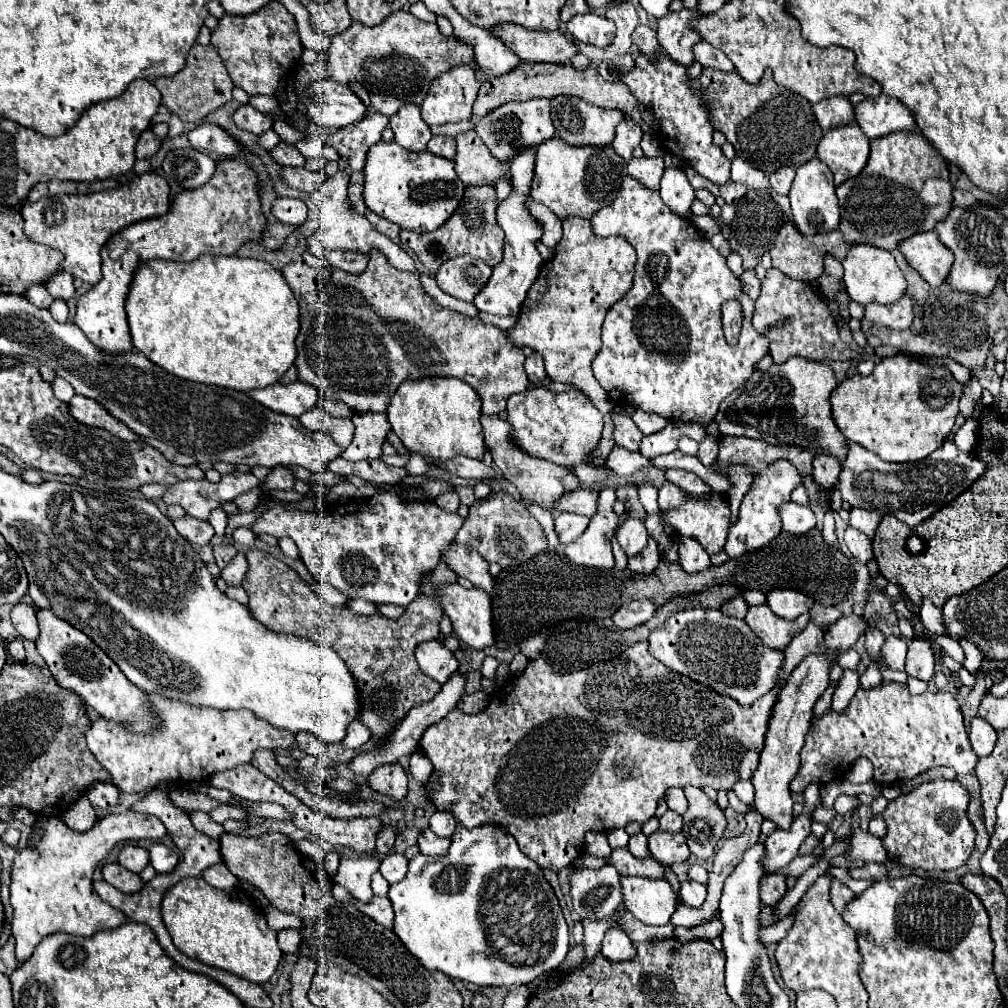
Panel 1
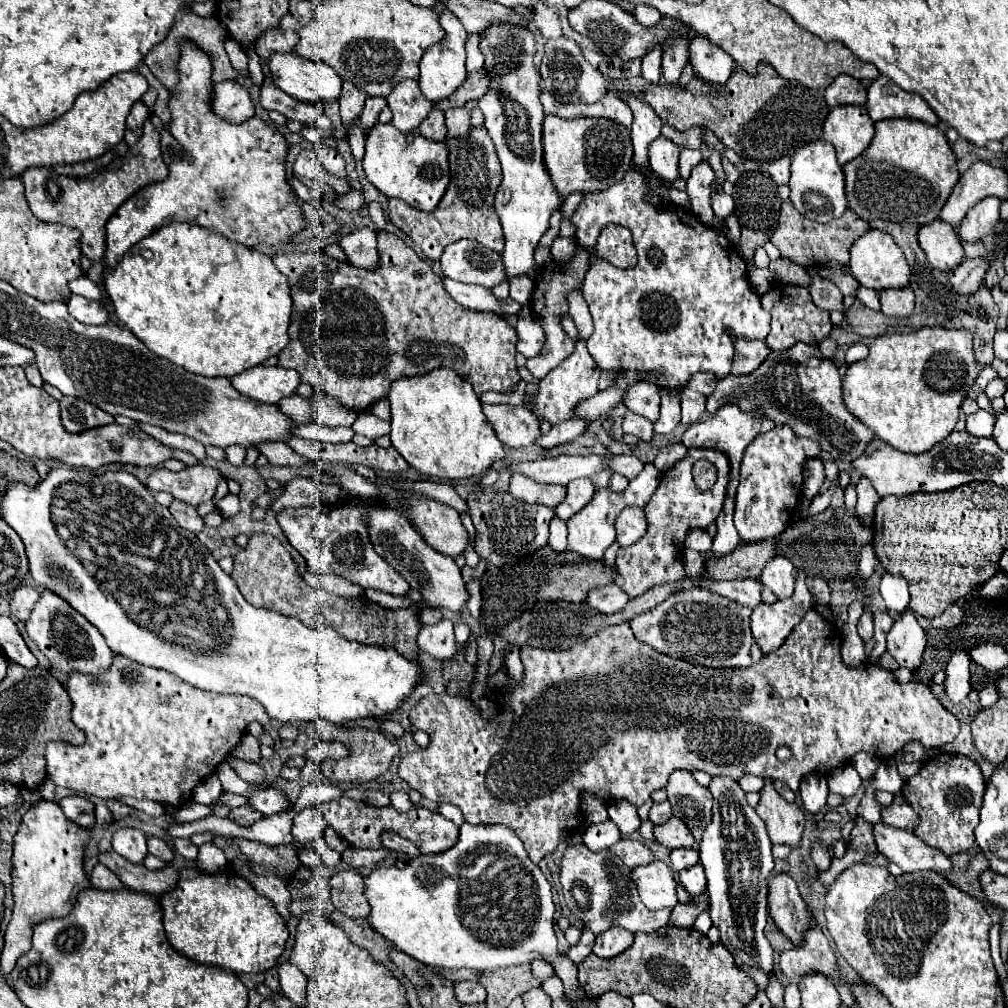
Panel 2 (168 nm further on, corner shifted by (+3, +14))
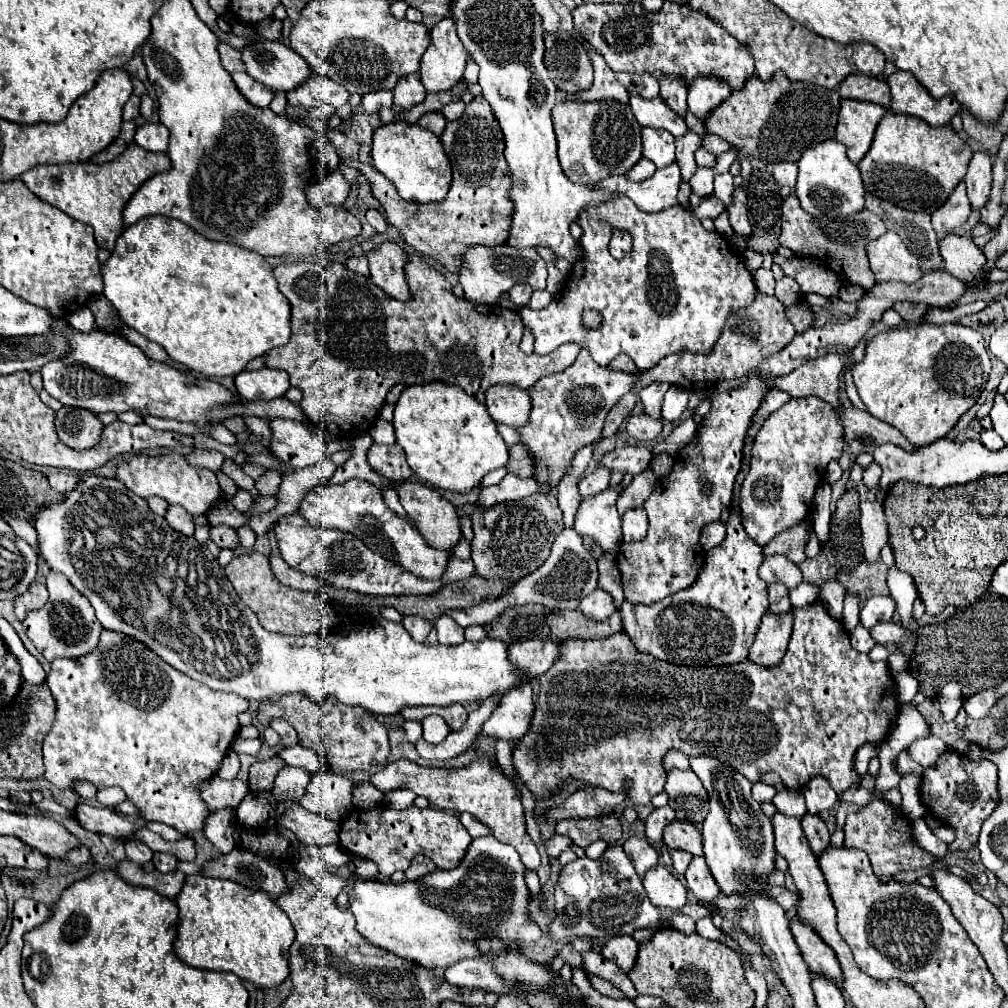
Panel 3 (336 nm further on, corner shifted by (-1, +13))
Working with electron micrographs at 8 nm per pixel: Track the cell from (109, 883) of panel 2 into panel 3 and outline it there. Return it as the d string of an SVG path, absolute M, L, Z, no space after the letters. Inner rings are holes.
M81 846L80 848L71 850L66 855L64 860L74 865L82 865L85 864L85 862L90 861L90 858L91 858L91 854L89 850L85 846Z

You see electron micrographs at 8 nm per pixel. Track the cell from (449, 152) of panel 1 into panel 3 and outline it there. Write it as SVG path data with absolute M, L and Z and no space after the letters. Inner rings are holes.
M430 112L430 114L424 114L424 116L418 120L418 124L420 124L422 128L434 132L436 136L440 136L440 134L444 132L446 120L444 120L444 116L442 116L440 112Z

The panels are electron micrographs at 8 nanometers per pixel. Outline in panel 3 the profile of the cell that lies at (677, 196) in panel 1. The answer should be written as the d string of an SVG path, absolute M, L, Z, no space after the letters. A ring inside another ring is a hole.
M642 128L642 144L644 144L644 158L652 160L656 168L670 166L674 158L674 136L666 130L656 128Z

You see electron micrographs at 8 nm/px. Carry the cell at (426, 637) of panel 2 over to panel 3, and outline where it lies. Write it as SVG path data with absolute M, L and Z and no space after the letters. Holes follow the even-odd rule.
M440 616L436 620L436 632L438 632L438 642L446 646L456 646L464 642L464 628L460 628L452 618Z

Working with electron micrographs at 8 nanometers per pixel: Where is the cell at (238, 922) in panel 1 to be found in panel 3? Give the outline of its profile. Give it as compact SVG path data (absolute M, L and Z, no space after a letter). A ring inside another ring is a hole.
M188 876L184 888L180 890L176 904L180 908L180 922L178 922L178 936L174 940L176 956L202 970L224 970L232 972L242 980L254 982L258 988L272 988L284 982L290 974L288 968L288 948L294 942L294 930L290 918L278 904L264 894L262 890L248 890L238 882L224 880L224 878L206 878L206 876Z

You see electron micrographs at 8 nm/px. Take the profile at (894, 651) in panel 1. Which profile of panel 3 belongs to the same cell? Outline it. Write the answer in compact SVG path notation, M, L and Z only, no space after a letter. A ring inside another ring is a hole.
M870 596L860 610L860 622L864 626L876 626L876 622L890 622L894 616L894 600L890 596Z

